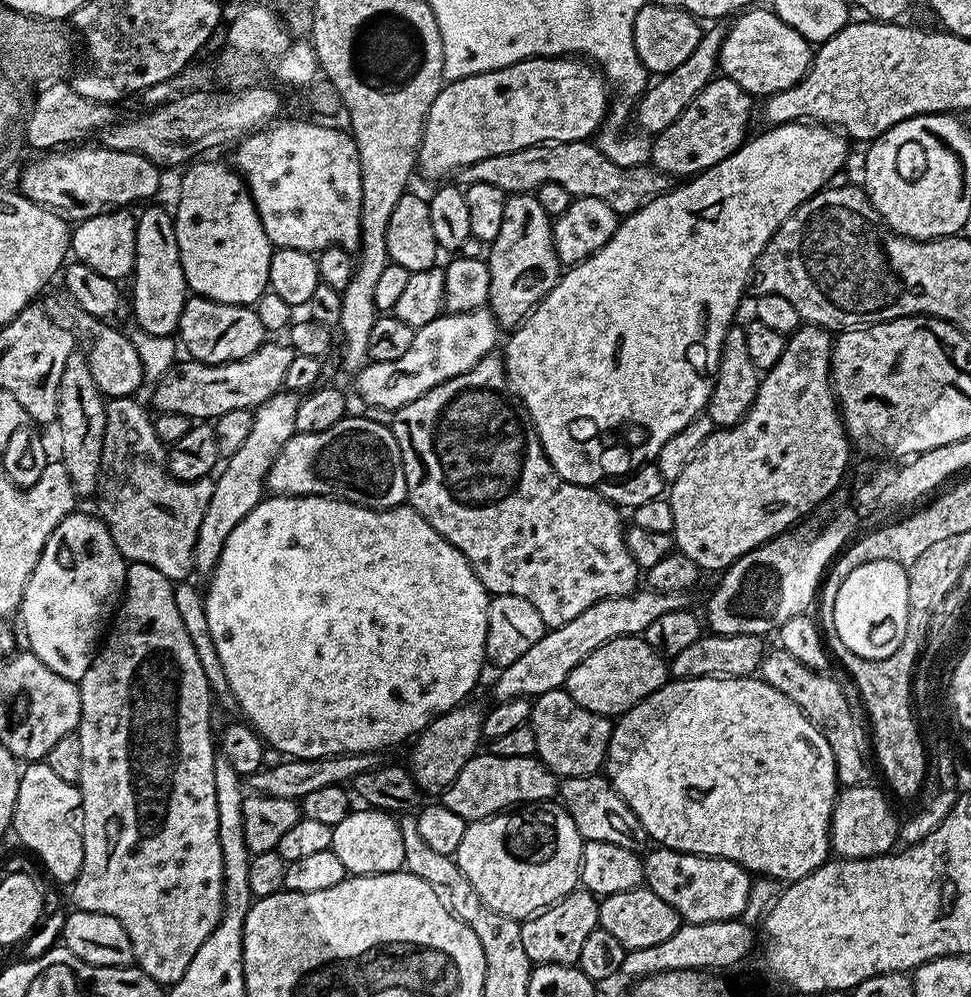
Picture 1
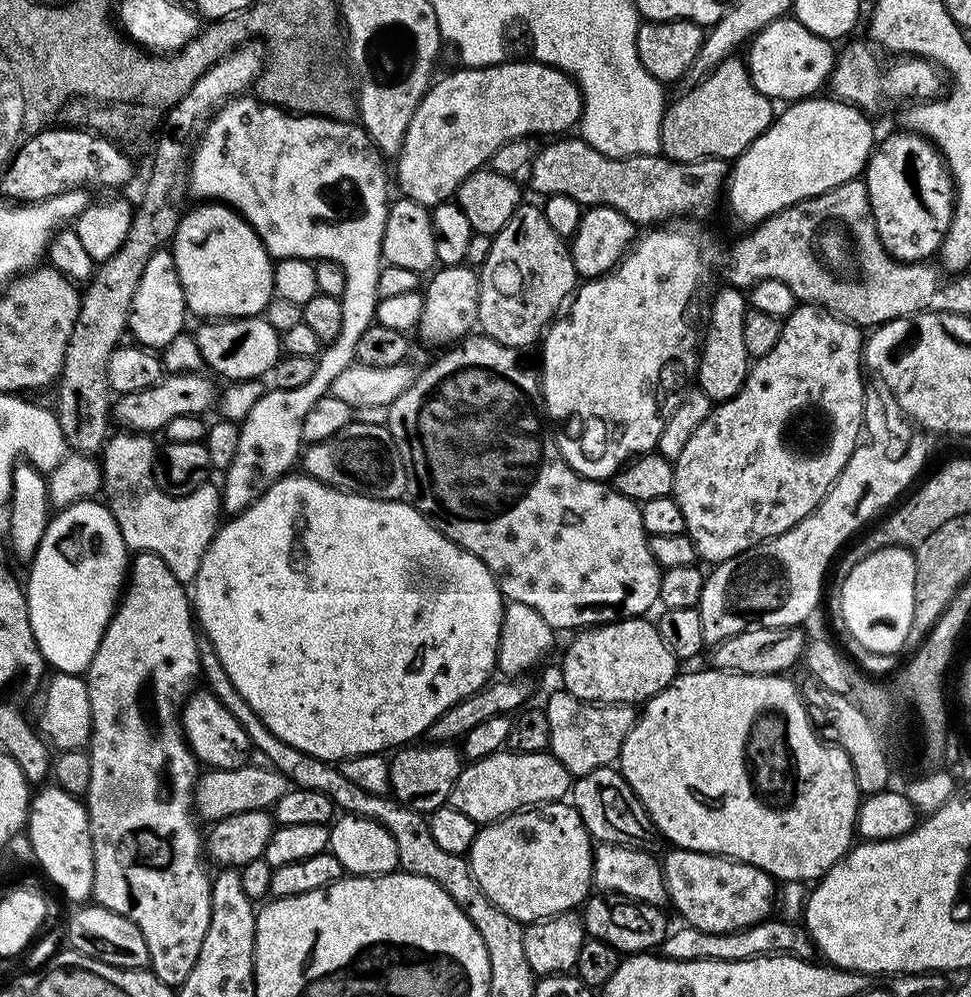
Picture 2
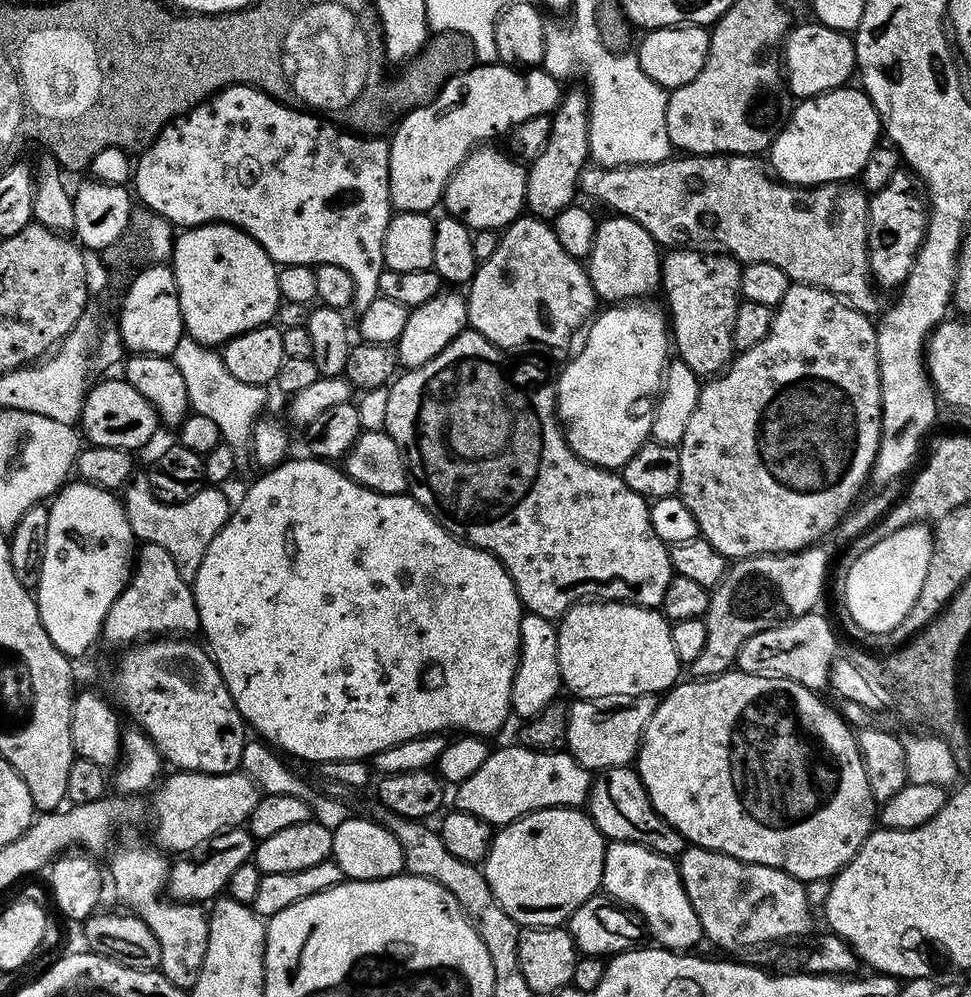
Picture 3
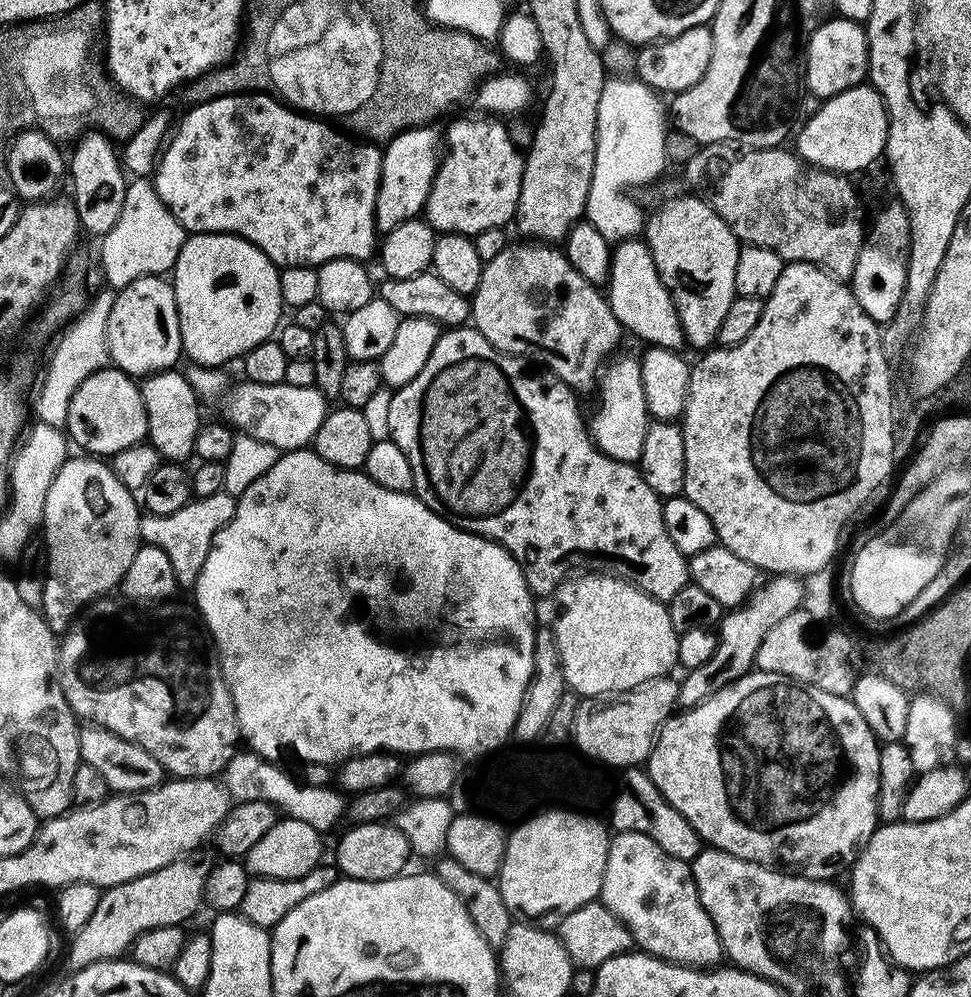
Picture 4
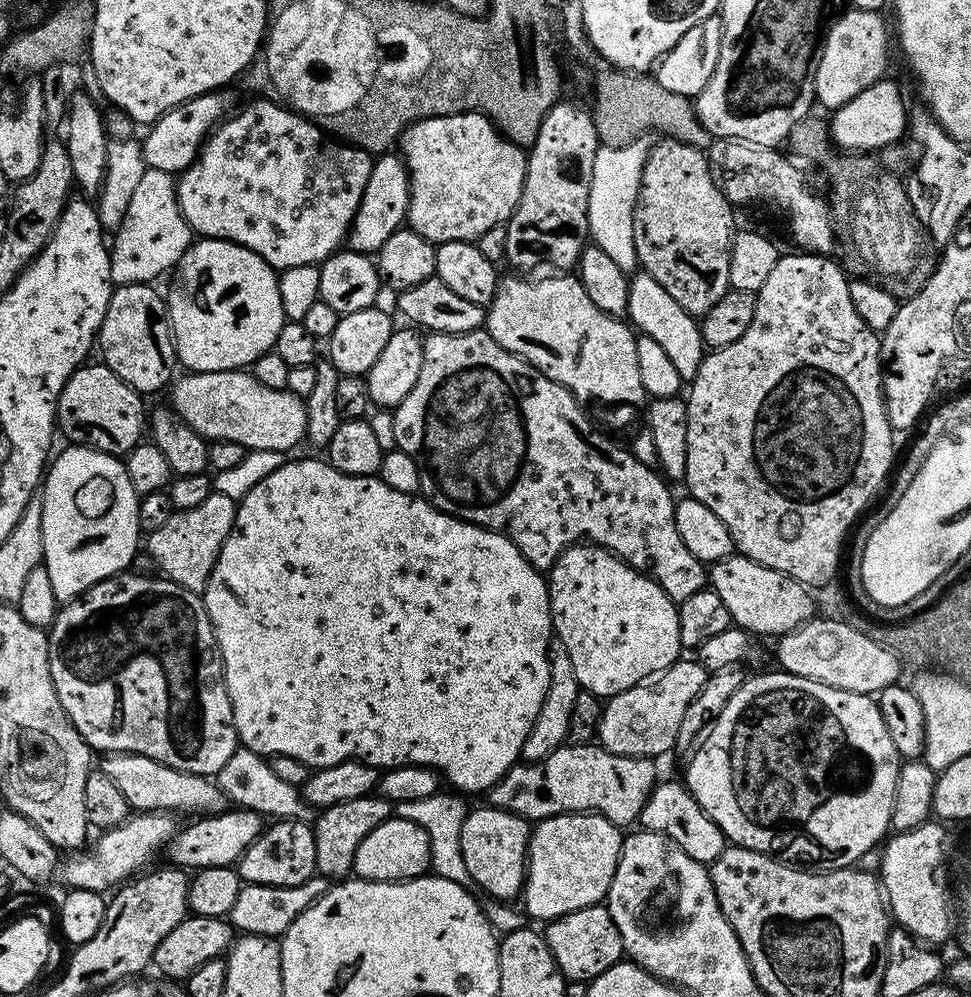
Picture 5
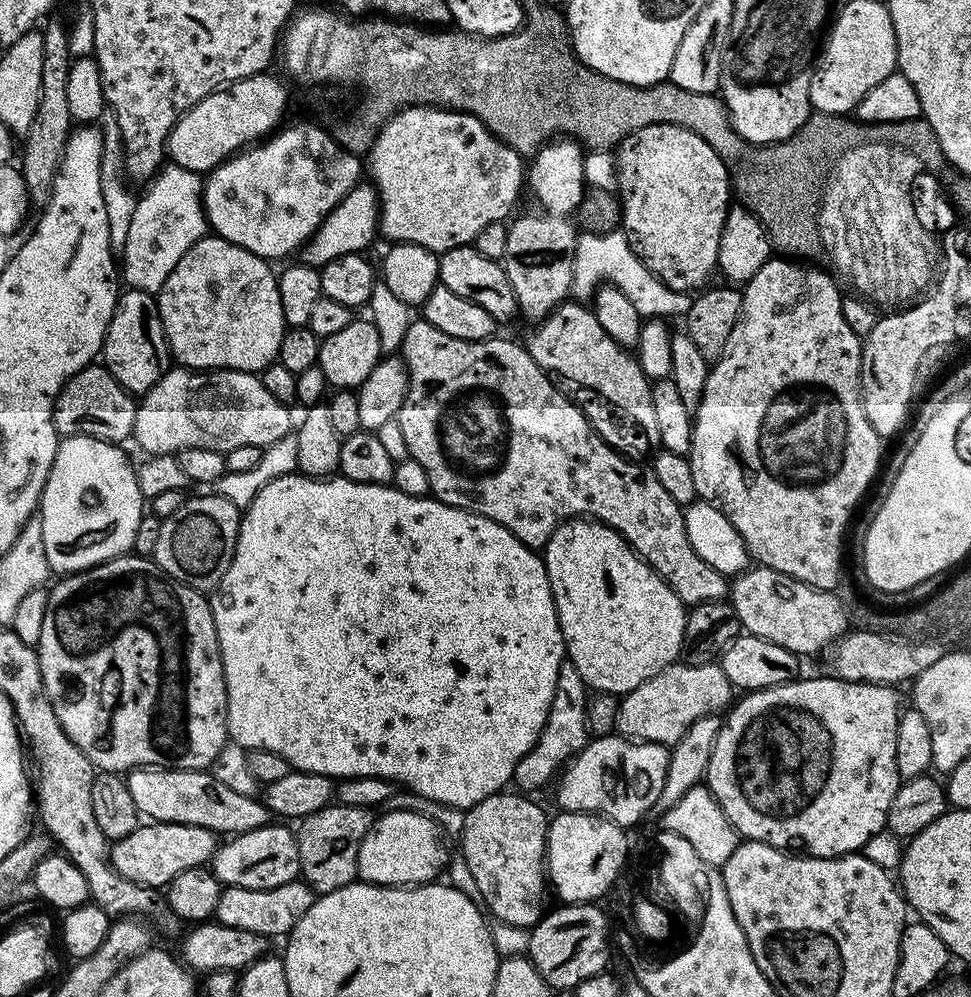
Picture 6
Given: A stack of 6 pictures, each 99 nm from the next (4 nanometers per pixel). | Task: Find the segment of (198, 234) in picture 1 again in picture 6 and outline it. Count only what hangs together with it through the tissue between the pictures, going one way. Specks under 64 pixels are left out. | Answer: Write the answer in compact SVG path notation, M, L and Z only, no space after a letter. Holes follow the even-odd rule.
M209 234L203 240L199 240L182 258L177 262L169 276L166 278L163 287L158 293L158 303L160 306L160 317L164 333L168 339L168 346L173 357L176 356L181 365L193 370L231 370L233 372L250 372L259 374L264 371L270 364L277 363L280 347L284 341L286 325L284 315L282 314L282 298L278 298L278 286L276 285L277 273L272 272L273 265L264 260L261 256L255 256L250 250L238 246L229 240L223 240L221 236Z

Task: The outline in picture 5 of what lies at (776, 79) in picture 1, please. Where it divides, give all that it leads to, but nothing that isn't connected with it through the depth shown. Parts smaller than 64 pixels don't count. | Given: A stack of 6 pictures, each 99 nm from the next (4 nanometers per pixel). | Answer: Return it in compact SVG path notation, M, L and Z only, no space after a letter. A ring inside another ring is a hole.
M852 8L845 16L839 16L837 15L831 21L823 37L818 59L814 64L816 100L824 103L828 110L842 107L846 102L850 102L850 98L862 94L866 86L878 82L885 75L884 67L888 64L888 30L884 26L883 15L880 12L867 12L861 8Z

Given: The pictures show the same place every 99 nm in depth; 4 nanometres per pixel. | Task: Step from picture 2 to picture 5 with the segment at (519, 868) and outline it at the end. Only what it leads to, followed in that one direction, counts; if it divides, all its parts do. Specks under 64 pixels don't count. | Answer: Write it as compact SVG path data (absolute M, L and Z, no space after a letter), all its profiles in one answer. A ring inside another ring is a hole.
M565 814L539 821L531 829L528 838L526 875L522 881L523 911L533 921L547 922L557 920L562 914L601 903L608 895L608 887L618 866L621 839L622 832L617 825L595 814Z

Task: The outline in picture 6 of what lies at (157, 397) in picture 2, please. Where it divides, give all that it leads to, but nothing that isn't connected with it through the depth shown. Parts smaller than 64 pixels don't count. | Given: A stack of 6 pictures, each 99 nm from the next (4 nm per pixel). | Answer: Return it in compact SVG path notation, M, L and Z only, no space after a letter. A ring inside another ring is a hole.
M93 362L66 381L56 395L52 421L61 437L89 436L120 446L134 430L137 401L118 383L108 369Z

